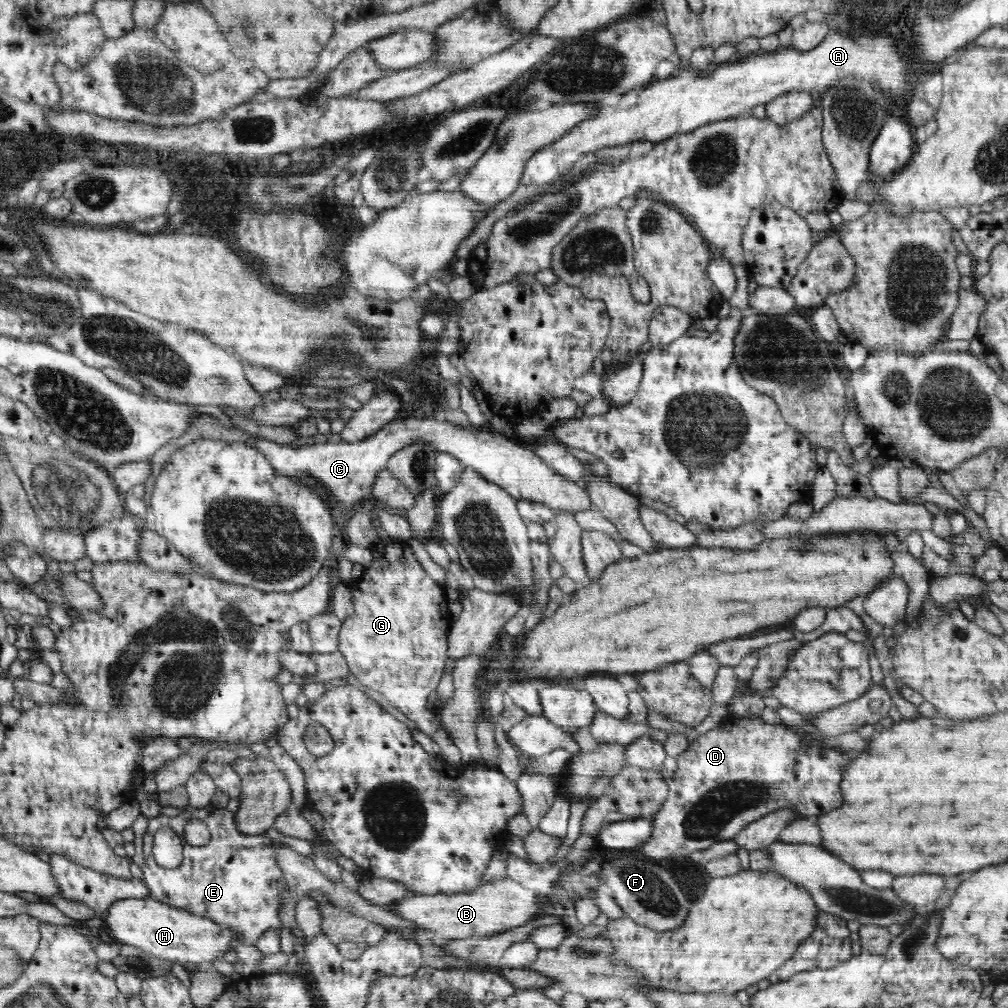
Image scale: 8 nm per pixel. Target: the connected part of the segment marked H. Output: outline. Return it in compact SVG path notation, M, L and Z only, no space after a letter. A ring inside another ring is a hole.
M127 898L113 902L104 912L107 930L111 937L120 945L131 945L152 954L156 958L162 958L169 962L178 963L182 966L187 964L213 964L214 960L224 959L227 951L234 951L232 943L236 936L233 928L216 924L209 918L196 916L186 909L176 908L163 902L157 901L155 898L140 899Z

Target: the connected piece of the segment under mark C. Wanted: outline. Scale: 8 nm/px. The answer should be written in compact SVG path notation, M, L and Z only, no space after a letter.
M398 418L385 424L372 436L358 442L324 442L294 449L288 443L274 443L266 439L244 442L264 453L269 464L279 476L287 478L316 478L336 504L352 507L362 499L373 497L373 485L377 475L387 468L387 463L395 452L414 442L423 442L436 452L447 452L465 468L476 471L490 483L504 488L516 500L528 500L548 506L552 511L568 512L573 516L578 512L590 510L591 499L585 488L567 480L548 467L534 451L522 447L504 435L488 432L486 429L464 428L449 421L418 420Z

